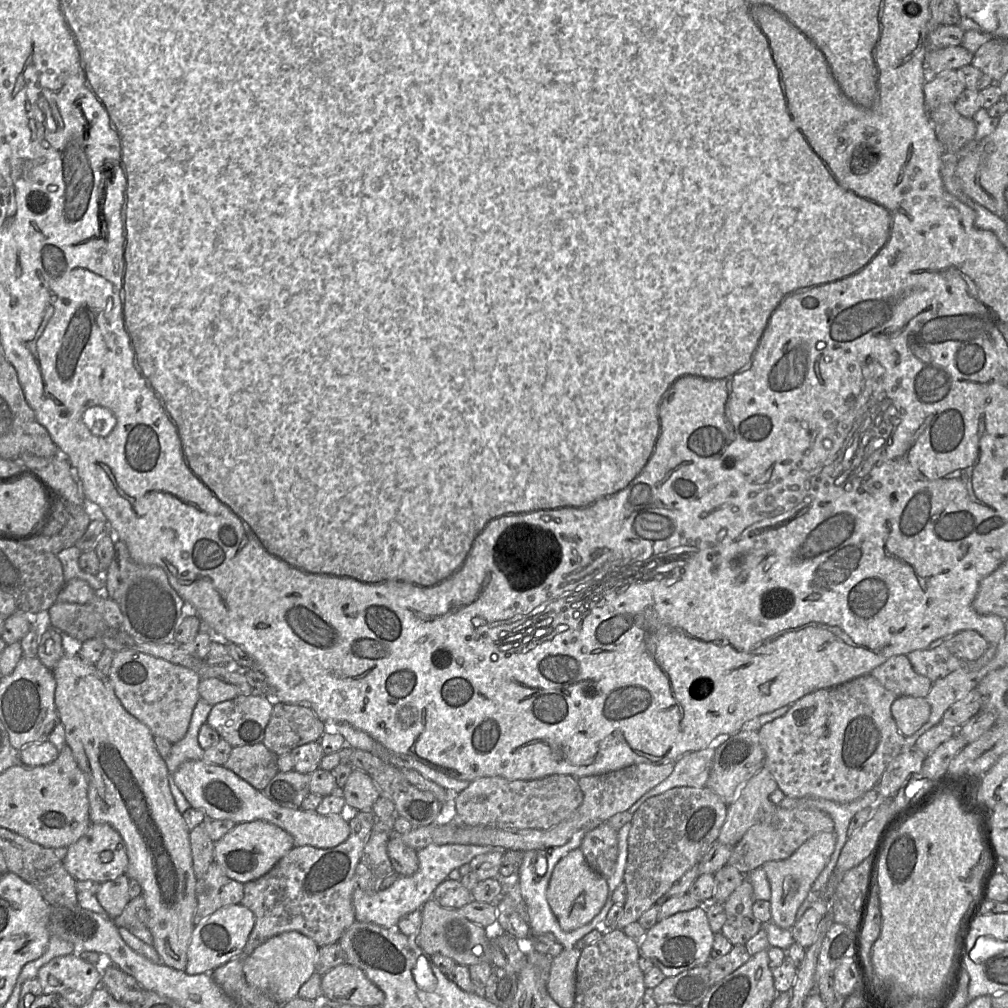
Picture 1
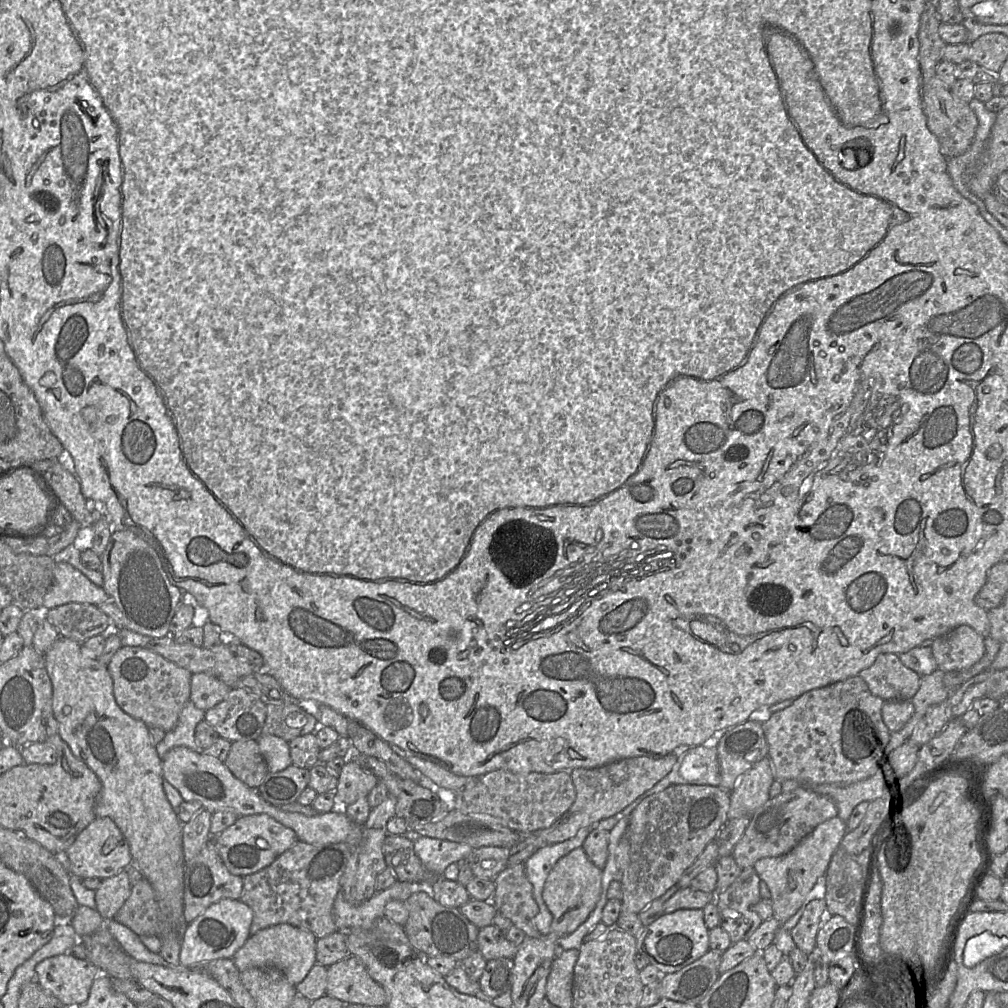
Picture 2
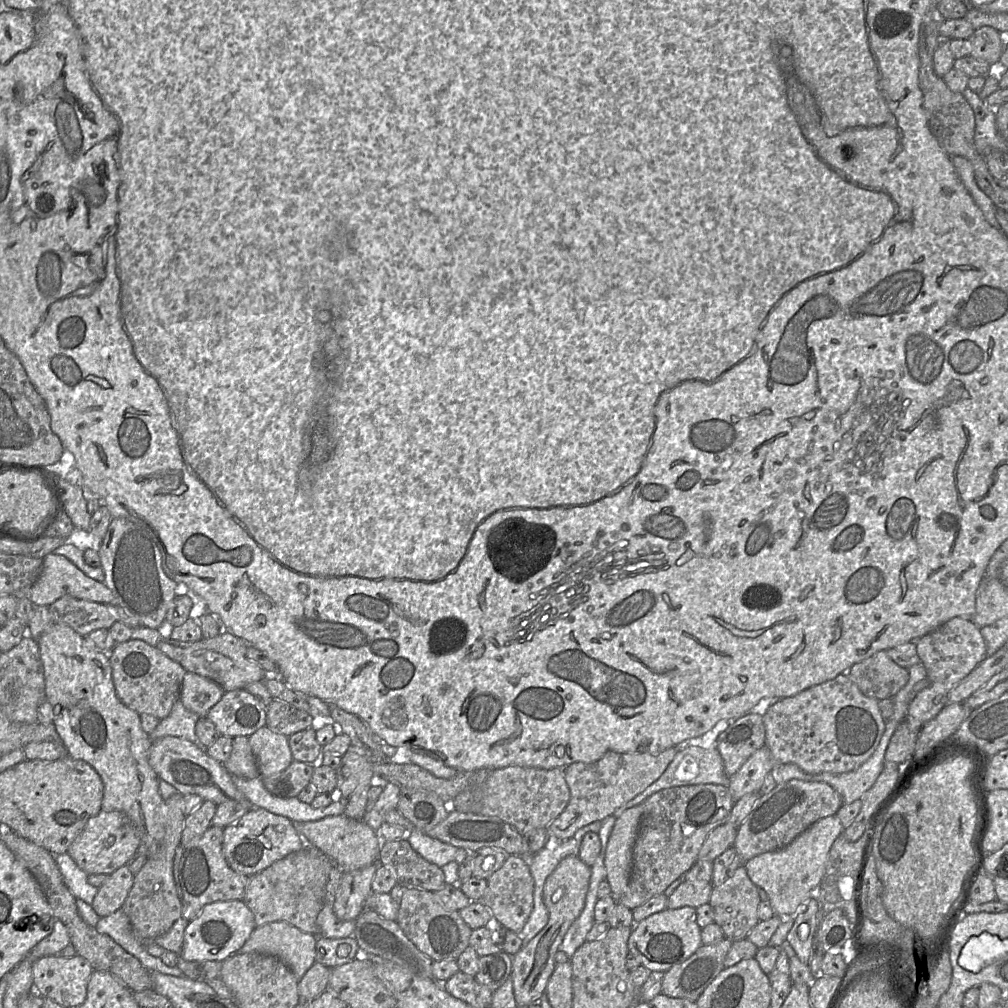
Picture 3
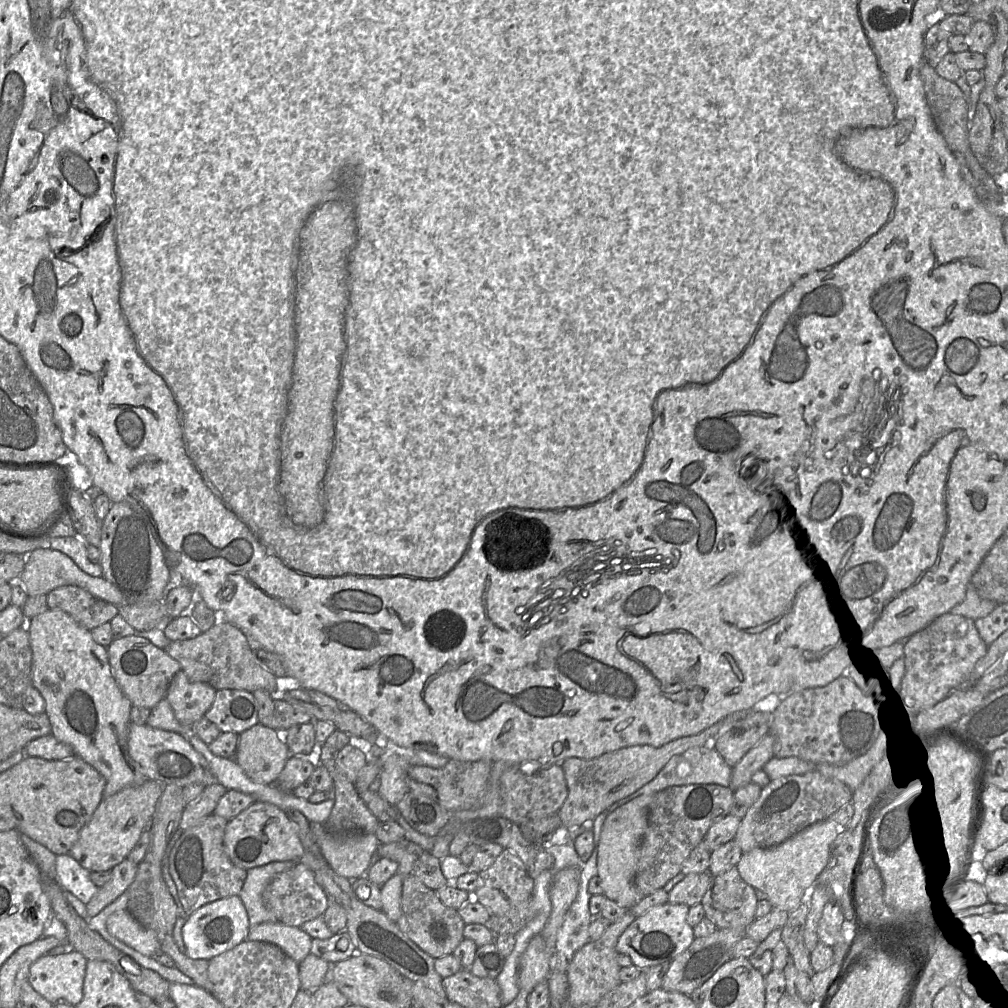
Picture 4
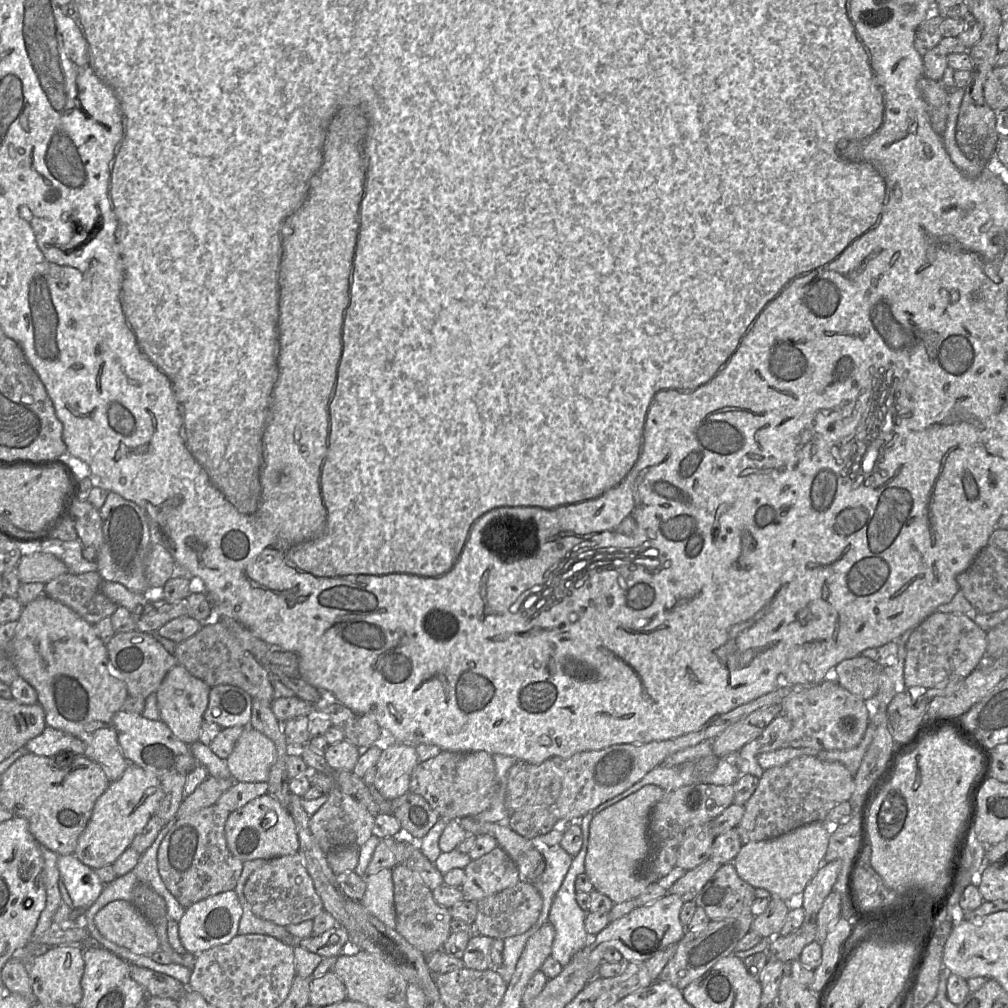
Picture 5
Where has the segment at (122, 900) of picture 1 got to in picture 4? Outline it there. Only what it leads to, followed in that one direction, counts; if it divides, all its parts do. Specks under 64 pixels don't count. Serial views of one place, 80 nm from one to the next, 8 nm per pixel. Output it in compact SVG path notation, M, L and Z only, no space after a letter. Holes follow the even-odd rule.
M128 858L112 868L110 879L99 887L86 905L89 917L100 913L128 889L135 878L137 868L138 864L133 863Z

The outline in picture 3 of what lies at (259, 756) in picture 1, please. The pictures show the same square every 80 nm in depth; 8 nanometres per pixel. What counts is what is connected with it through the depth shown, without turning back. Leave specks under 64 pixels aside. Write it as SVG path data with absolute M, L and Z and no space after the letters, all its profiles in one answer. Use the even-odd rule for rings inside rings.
M237 736L232 741L232 751L225 763L222 763L231 776L246 779L260 777L256 759L247 736Z

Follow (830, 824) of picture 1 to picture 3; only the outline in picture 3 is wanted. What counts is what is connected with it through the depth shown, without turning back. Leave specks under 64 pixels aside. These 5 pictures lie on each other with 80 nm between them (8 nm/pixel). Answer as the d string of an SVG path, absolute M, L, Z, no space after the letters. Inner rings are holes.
M792 779L763 794L753 805L751 812L738 828L734 848L742 864L766 852L780 850L816 821L836 815L843 805L839 793L824 782Z

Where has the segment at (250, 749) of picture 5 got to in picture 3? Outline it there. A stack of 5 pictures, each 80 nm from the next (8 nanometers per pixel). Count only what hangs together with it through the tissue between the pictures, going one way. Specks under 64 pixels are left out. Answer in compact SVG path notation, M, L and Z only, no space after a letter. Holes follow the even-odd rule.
M265 725L250 735L248 739L262 779L282 772L292 763L293 757L288 737L273 732Z

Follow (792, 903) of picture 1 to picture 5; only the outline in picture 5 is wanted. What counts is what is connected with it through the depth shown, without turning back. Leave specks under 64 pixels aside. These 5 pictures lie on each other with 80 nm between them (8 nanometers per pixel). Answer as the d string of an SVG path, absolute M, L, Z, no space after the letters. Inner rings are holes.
M813 822L798 827L777 838L753 841L741 846L733 862L737 874L754 888L763 888L771 896L777 896L785 902L796 901L808 883L817 874L824 861L831 827L825 822Z

